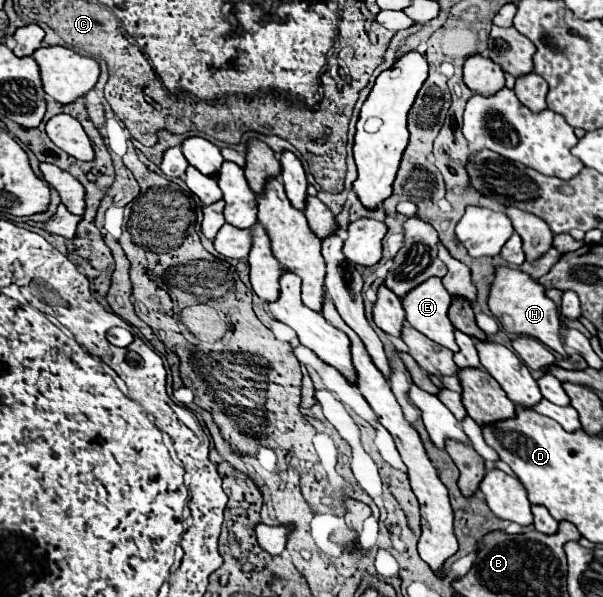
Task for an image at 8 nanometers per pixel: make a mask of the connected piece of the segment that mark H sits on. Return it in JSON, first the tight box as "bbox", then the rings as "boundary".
{"bbox":[488,267,568,359],"boundary":[[[498,267],[496,279],[490,287],[488,307],[492,315],[502,323],[502,329],[516,335],[528,335],[544,343],[548,349],[554,349],[564,359],[568,359],[568,353],[564,349],[564,343],[560,339],[560,321],[558,321],[558,309],[556,303],[544,293],[544,287],[534,281],[528,273],[520,269],[510,267]]]}

